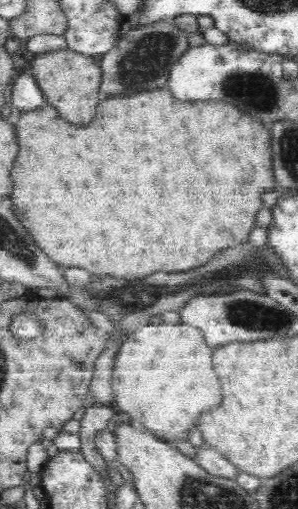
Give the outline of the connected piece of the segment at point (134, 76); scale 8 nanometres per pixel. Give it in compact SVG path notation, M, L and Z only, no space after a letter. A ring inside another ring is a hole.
M155 22L125 33L100 61L102 83L100 91L108 96L120 93L137 94L166 86L170 67L174 67L189 49L187 33L175 23Z

